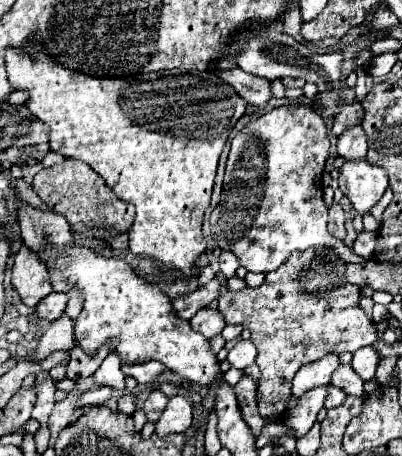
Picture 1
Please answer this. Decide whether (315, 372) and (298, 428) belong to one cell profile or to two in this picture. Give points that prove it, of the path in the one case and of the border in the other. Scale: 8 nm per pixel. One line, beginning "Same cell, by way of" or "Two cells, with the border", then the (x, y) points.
Two cells, with the border (298, 399), (302, 398), (305, 392), (308, 392), (313, 388), (318, 388), (319, 386), (328, 387)

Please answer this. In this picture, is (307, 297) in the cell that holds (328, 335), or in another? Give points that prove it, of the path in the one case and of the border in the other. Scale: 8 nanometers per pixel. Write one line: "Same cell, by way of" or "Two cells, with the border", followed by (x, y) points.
Same cell, by way of (324, 326)

